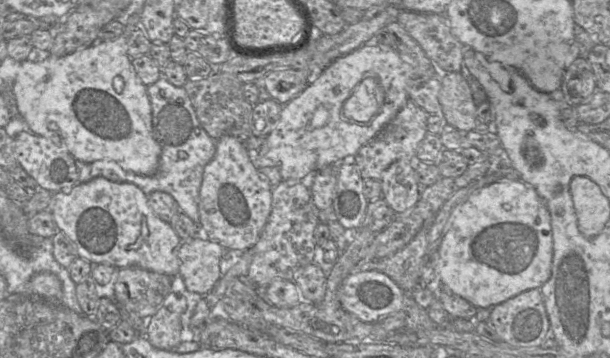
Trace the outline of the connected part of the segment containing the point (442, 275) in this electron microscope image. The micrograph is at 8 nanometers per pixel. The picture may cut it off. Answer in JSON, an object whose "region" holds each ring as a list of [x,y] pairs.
{"region":[[[521,179],[495,182],[471,193],[451,212],[441,235],[437,275],[443,286],[476,308],[492,308],[524,291],[540,289],[552,275],[550,213],[540,195]]]}

